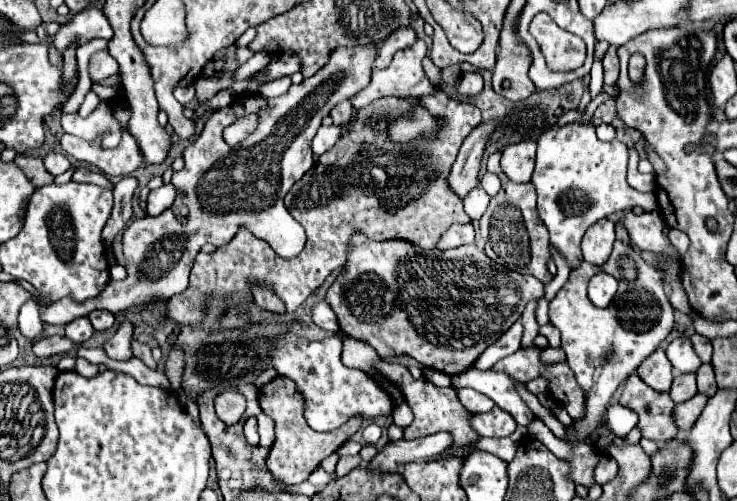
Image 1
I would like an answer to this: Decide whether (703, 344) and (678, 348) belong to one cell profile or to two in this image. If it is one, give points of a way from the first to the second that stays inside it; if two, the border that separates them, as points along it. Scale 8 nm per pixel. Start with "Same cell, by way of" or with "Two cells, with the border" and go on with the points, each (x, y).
Two cells, with the border (690, 338), (693, 349), (695, 350), (695, 353), (697, 354), (697, 357), (699, 357), (699, 359), (701, 360), (702, 364)

